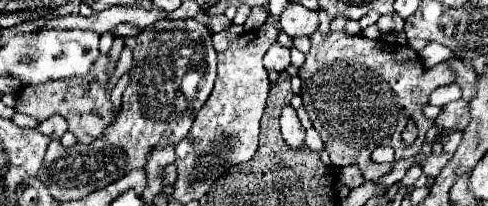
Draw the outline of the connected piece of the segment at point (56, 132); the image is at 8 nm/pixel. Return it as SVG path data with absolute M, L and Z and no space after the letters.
M50 116L48 120L42 120L42 122L38 124L38 130L40 130L42 134L58 140L58 138L68 130L68 124L66 124L66 120L60 118L60 116Z

